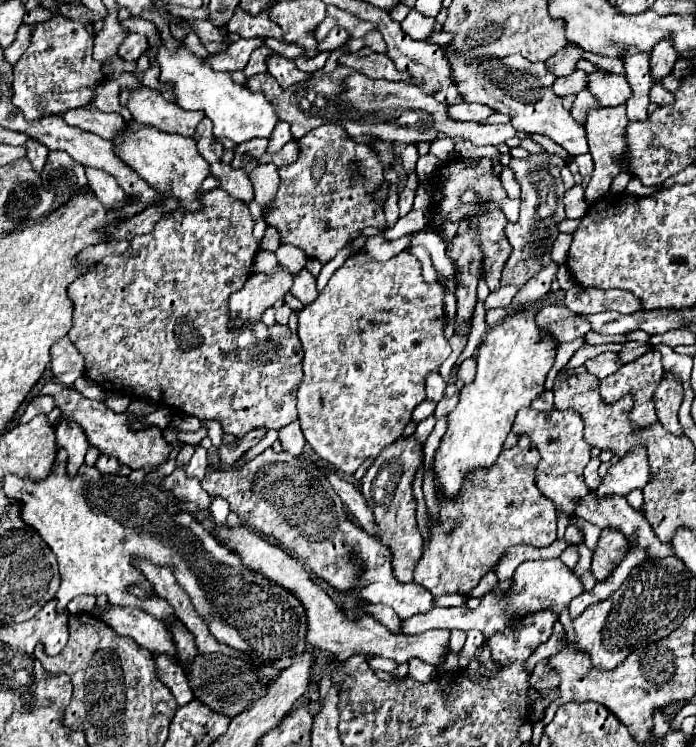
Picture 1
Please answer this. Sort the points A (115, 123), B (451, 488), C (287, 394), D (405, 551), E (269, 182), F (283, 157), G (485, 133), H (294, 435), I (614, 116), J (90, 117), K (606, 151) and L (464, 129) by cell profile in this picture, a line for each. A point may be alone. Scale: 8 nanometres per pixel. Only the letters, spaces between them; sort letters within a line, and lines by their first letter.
A J
B
C
D
E
F
G L
H
I K

